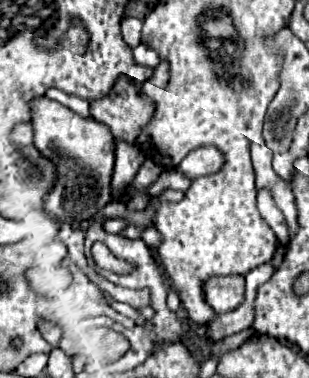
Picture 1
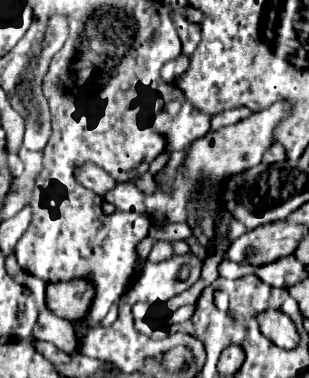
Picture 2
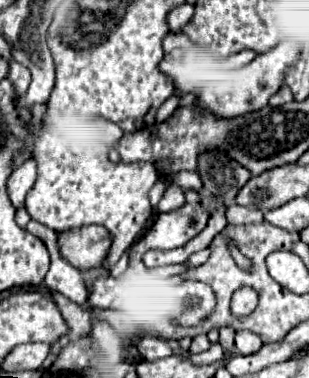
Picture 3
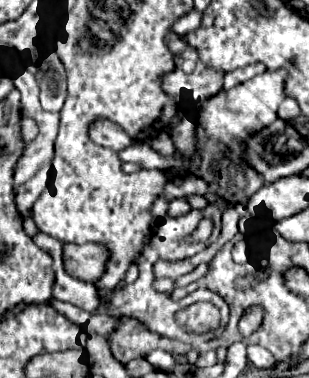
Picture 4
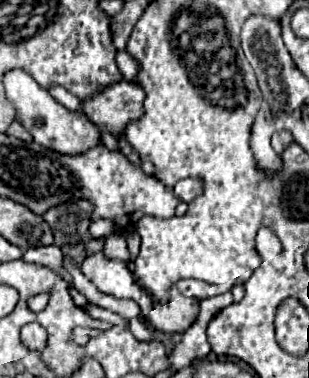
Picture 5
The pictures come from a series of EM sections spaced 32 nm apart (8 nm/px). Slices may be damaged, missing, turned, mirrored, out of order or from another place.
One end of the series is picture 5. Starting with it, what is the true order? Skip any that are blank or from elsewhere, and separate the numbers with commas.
5, 3, 2, 4, 1

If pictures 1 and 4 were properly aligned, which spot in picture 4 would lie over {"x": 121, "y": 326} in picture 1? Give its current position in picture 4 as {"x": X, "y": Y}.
{"x": 182, "y": 300}

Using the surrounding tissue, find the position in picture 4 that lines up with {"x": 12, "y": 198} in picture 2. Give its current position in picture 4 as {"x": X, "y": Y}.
{"x": 30, "y": 160}

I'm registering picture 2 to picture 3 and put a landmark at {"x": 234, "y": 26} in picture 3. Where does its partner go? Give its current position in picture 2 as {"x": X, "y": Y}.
{"x": 231, "y": 81}

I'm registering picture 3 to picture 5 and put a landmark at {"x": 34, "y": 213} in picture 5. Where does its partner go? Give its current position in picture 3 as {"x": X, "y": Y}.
{"x": 259, "y": 176}

